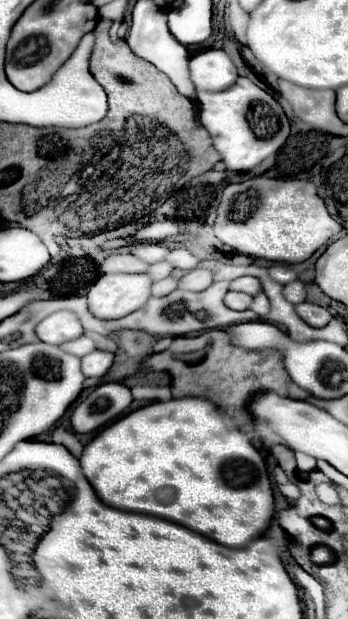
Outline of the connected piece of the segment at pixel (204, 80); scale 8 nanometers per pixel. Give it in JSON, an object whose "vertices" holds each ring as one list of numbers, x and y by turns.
{"vertices":[[204,50,190,58,190,80,196,90,218,92,232,86,238,78,236,66,224,50]]}

